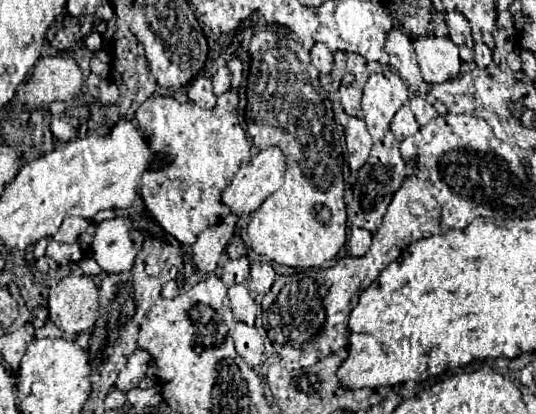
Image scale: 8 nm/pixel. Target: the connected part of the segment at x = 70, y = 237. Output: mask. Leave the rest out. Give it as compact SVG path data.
M67 217L61 223L59 231L53 235L53 239L61 241L61 243L71 243L77 239L77 235L81 235L87 229L87 225L89 225L89 221L83 217Z

